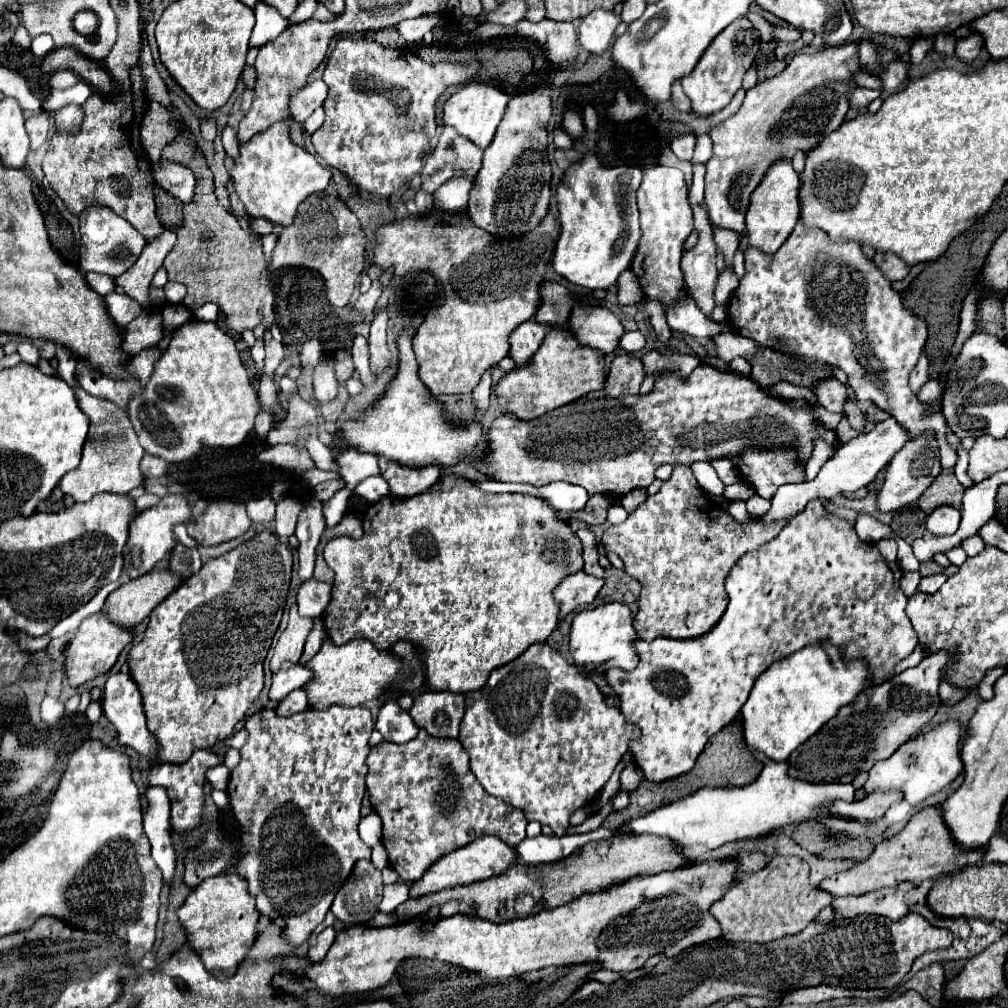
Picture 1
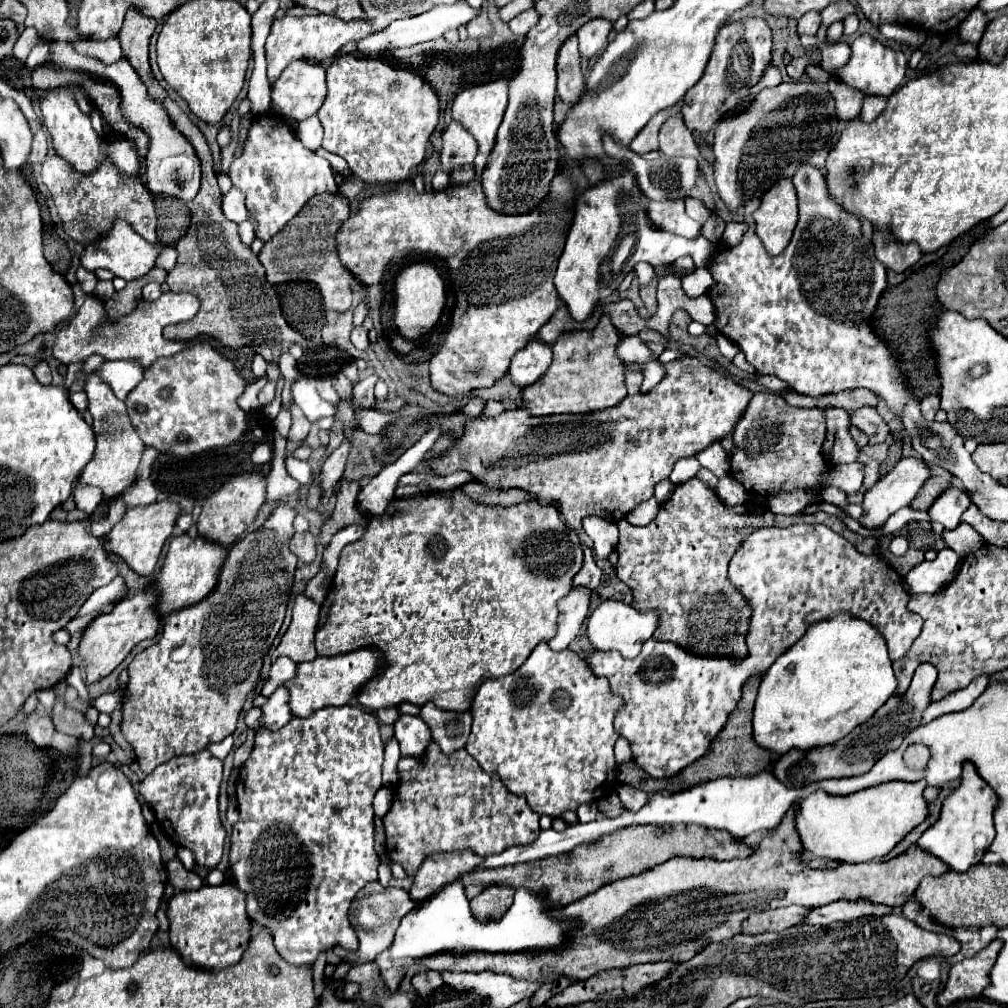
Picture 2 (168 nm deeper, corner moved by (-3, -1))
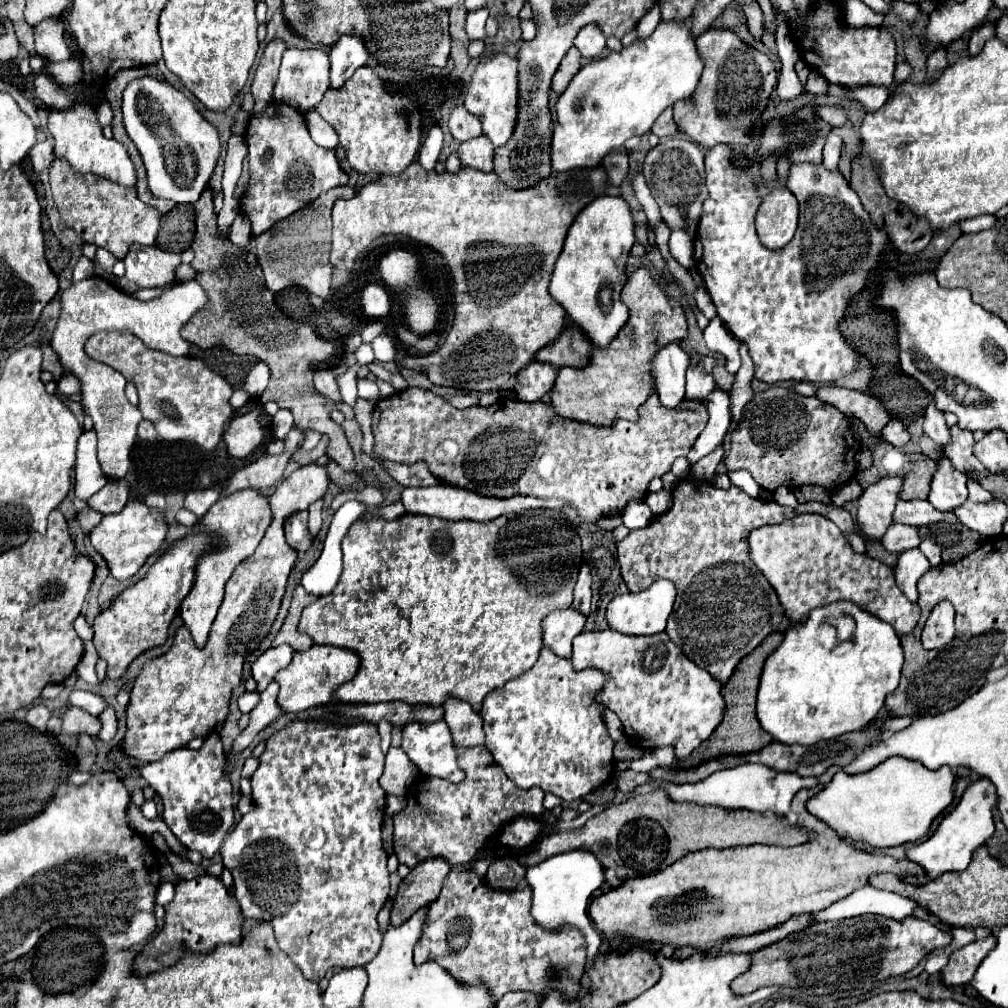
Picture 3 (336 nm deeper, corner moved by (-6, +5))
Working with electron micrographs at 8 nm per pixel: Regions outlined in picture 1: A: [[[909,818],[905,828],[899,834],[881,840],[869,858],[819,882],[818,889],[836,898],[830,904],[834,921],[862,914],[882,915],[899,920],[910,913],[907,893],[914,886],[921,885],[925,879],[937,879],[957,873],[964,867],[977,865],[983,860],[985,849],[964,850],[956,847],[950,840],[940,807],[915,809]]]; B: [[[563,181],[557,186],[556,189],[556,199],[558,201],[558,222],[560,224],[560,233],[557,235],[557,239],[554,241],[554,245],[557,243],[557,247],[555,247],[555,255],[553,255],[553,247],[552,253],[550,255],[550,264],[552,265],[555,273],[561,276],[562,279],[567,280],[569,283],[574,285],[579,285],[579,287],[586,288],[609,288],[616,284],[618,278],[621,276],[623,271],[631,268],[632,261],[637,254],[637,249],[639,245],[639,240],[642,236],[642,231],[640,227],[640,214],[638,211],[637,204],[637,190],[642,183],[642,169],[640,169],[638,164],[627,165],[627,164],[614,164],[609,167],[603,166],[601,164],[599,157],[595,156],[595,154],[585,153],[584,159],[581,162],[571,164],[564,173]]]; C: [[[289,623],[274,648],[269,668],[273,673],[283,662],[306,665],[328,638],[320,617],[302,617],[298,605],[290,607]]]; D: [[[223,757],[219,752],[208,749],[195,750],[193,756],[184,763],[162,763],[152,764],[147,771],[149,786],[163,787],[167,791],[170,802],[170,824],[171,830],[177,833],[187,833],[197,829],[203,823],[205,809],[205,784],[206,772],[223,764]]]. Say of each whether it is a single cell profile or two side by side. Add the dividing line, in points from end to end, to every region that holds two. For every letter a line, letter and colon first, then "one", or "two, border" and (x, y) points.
A: two, border (914, 885), (909, 881), (904, 881), (896, 887), (884, 887), (868, 892), (835, 897)
B: one
C: two, border (312, 618), (312, 626), (306, 636), (299, 661)
D: one

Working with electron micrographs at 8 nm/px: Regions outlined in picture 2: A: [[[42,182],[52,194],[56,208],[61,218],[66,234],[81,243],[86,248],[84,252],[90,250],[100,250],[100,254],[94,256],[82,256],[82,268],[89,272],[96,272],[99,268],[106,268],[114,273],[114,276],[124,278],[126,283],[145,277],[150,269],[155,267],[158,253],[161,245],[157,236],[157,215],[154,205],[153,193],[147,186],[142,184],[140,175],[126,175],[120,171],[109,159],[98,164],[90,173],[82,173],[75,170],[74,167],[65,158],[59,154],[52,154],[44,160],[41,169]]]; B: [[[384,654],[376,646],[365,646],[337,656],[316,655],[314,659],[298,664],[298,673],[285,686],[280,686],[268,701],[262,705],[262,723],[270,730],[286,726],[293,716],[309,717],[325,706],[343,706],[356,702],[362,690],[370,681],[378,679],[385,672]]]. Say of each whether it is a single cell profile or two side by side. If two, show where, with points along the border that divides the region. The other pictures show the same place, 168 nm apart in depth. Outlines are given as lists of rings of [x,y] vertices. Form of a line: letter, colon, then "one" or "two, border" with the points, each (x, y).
A: two, border (158, 243), (148, 241), (119, 218), (114, 220), (105, 232), (84, 246)
B: two, border (285, 686), (289, 694), (289, 709), (293, 715)

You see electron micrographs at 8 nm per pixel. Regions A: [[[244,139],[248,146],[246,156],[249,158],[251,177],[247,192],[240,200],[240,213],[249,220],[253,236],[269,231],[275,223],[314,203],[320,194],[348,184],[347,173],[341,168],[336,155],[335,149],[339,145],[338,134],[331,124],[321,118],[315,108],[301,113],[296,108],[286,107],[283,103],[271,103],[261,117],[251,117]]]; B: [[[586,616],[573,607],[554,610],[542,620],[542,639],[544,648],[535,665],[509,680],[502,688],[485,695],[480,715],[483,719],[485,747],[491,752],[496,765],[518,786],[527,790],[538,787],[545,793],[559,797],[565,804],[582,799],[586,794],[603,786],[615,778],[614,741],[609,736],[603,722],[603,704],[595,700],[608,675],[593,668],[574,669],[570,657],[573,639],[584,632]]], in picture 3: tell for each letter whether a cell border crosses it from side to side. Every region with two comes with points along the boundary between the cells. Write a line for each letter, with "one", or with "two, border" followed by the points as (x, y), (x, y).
A: two, border (304, 113), (304, 122), (310, 137), (318, 145), (334, 149)
B: two, border (544, 647), (546, 646), (558, 655), (569, 659)

